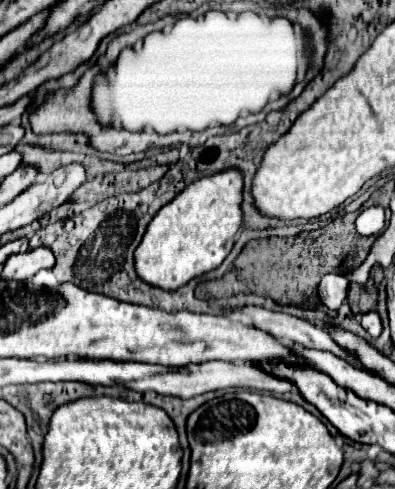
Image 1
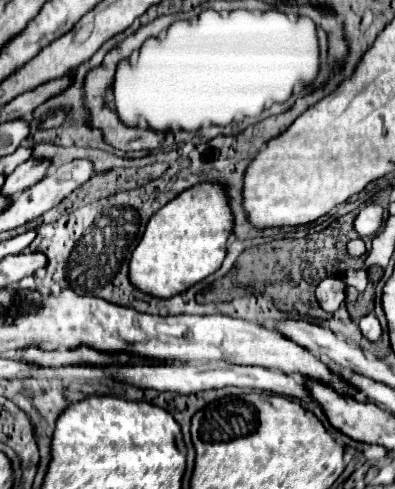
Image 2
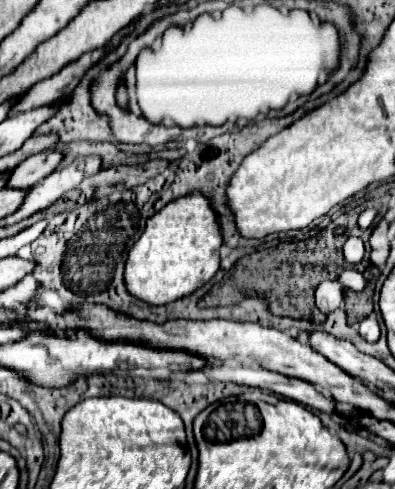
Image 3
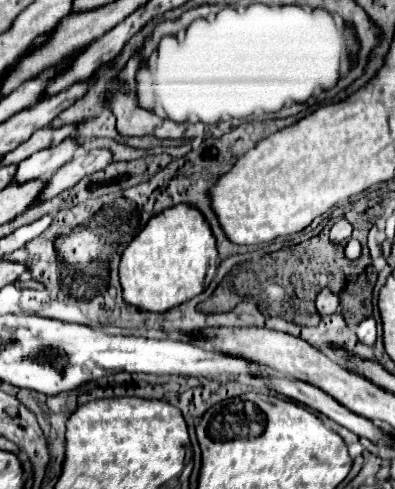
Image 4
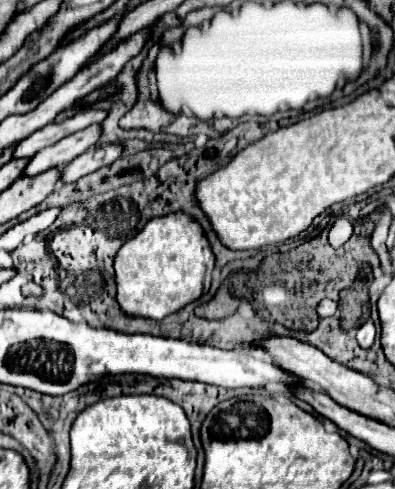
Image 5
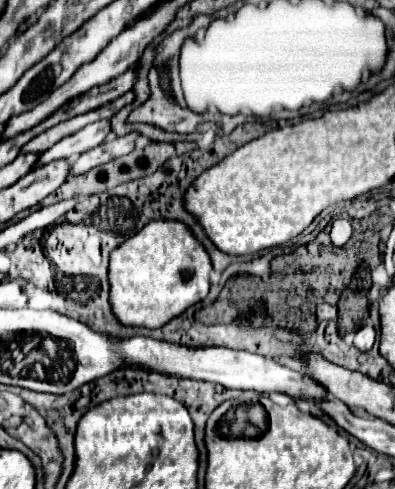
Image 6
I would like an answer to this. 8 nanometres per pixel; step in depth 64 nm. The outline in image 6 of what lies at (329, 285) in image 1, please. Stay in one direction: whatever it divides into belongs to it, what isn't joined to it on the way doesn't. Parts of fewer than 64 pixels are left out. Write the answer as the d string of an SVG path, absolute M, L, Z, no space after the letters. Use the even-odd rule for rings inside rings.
M326 302L318 304L316 316L318 316L318 320L336 320L336 306L326 304Z

